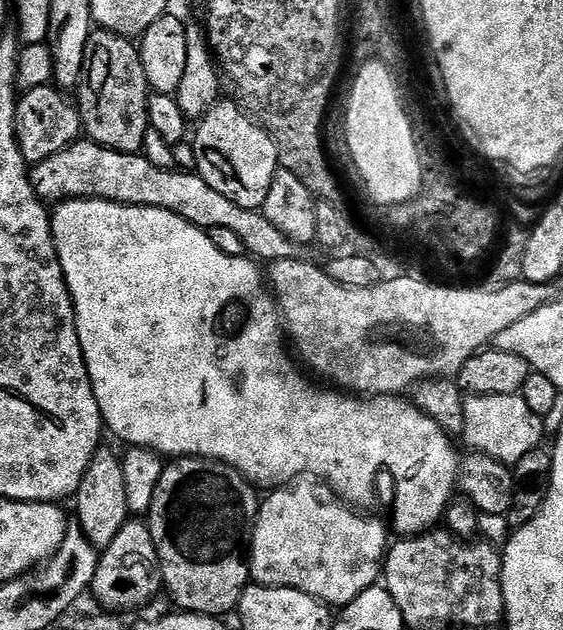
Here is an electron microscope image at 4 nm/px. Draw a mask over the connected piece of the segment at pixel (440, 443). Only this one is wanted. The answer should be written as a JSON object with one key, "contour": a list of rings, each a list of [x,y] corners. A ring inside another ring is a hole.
{"contour":[[[64,200],[54,205],[51,212],[51,229],[57,258],[61,262],[61,270],[65,274],[65,282],[69,286],[69,294],[75,307],[77,338],[85,354],[89,382],[93,386],[97,406],[103,415],[106,431],[110,435],[112,432],[117,439],[124,440],[124,445],[152,448],[154,452],[167,458],[201,456],[219,460],[231,468],[236,468],[252,486],[258,486],[260,489],[267,488],[266,490],[274,490],[306,474],[308,477],[318,478],[328,484],[338,499],[352,506],[363,506],[359,504],[370,502],[371,495],[375,492],[375,479],[378,478],[379,471],[387,467],[395,475],[395,528],[403,536],[418,536],[420,532],[434,529],[438,525],[435,523],[438,520],[440,523],[444,519],[447,505],[456,495],[455,487],[458,484],[463,487],[460,489],[466,496],[479,507],[480,513],[487,515],[488,512],[491,516],[502,517],[509,510],[517,491],[517,480],[512,469],[485,455],[471,454],[469,455],[471,457],[464,462],[463,473],[459,476],[459,452],[455,449],[456,441],[448,436],[445,430],[441,430],[441,426],[437,426],[433,418],[429,418],[420,408],[415,407],[410,399],[391,396],[360,398],[358,395],[348,394],[342,390],[332,390],[327,386],[318,388],[314,384],[316,381],[310,375],[303,376],[304,369],[293,359],[285,343],[285,324],[281,319],[278,303],[270,295],[263,296],[265,276],[264,273],[263,276],[259,273],[260,265],[254,259],[247,256],[221,254],[221,250],[213,246],[210,235],[204,229],[193,226],[185,218],[164,208],[142,208],[108,200]],[[239,299],[251,300],[251,317],[248,318],[247,325],[236,334],[234,340],[231,336],[222,336],[215,329],[215,319],[226,304]]]}

